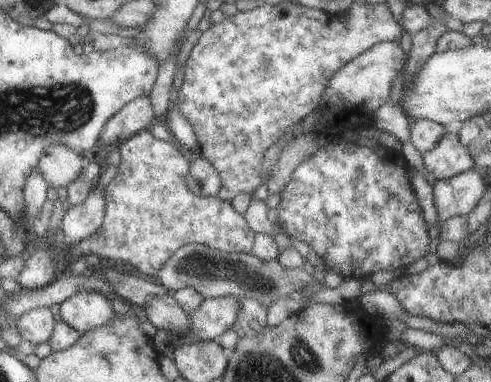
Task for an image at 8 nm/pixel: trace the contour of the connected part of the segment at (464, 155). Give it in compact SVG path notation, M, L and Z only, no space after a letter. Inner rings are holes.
M444 136L440 144L432 148L432 152L422 154L422 164L428 174L436 178L436 182L450 180L462 172L468 172L474 166L472 154L464 144L460 144L458 136Z

